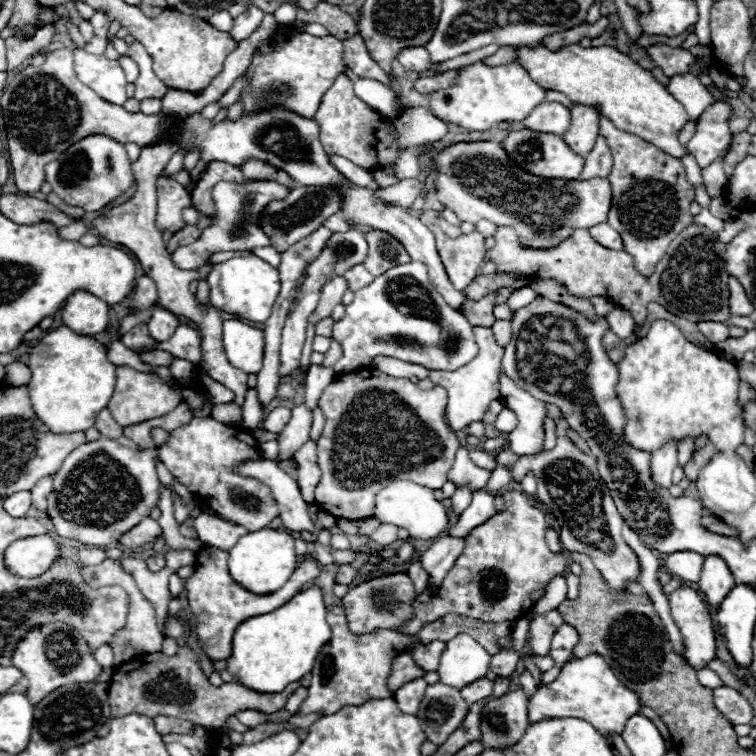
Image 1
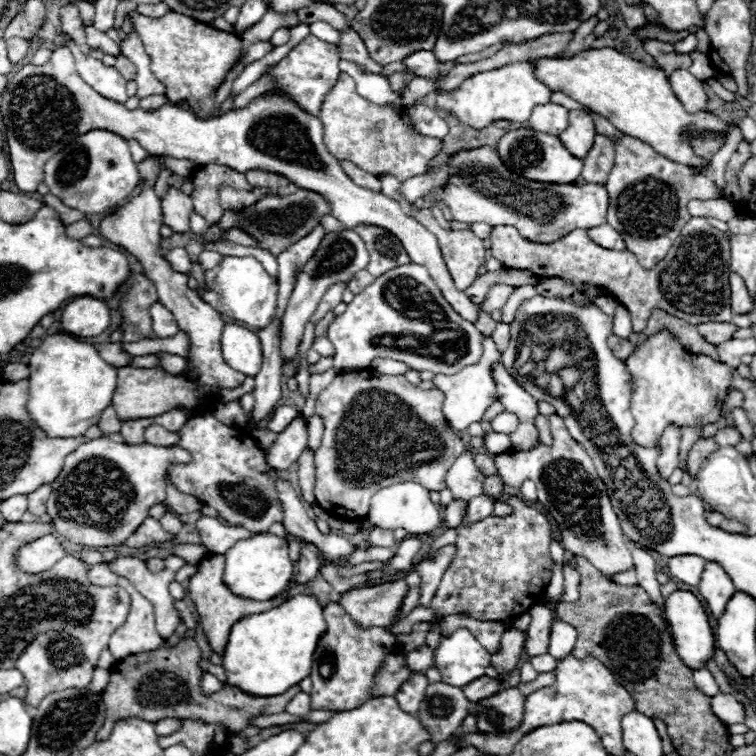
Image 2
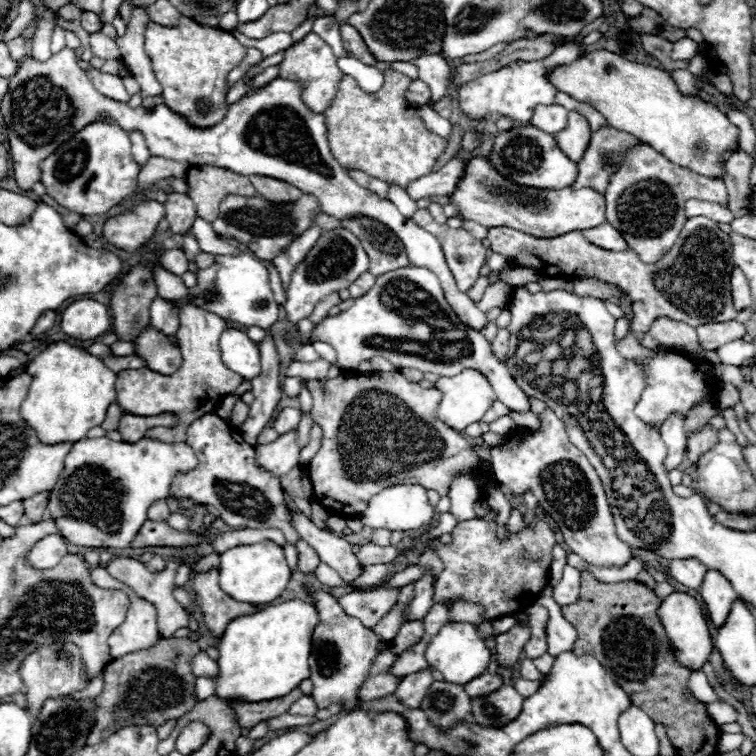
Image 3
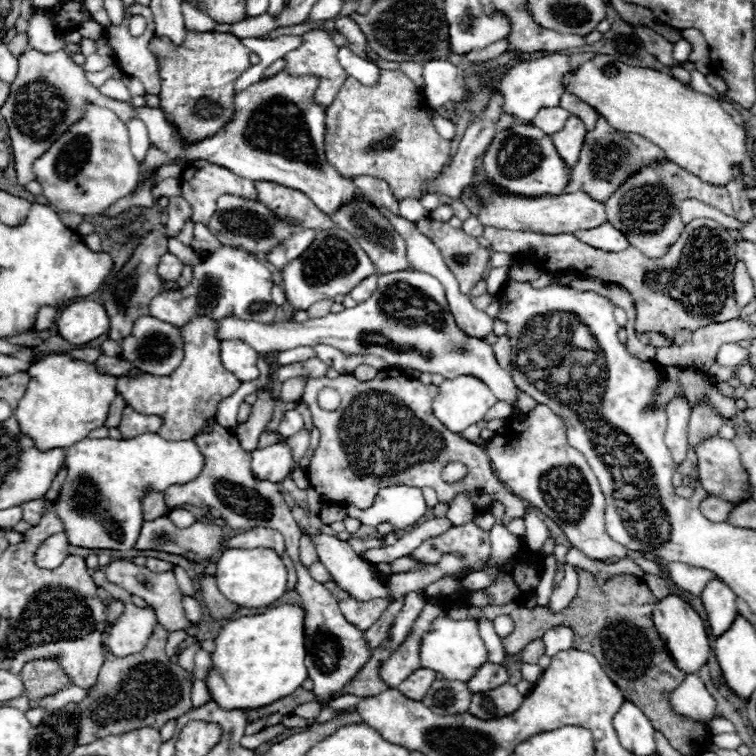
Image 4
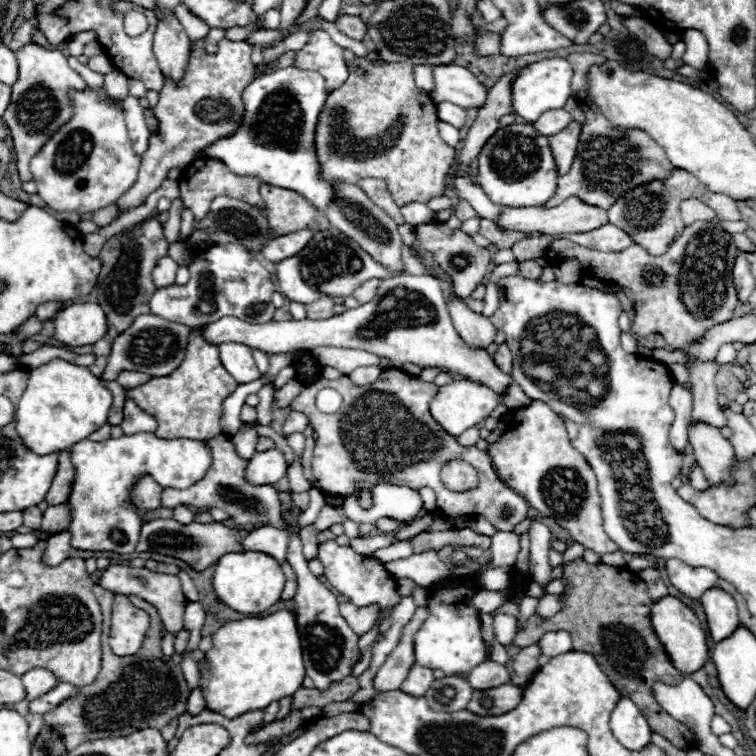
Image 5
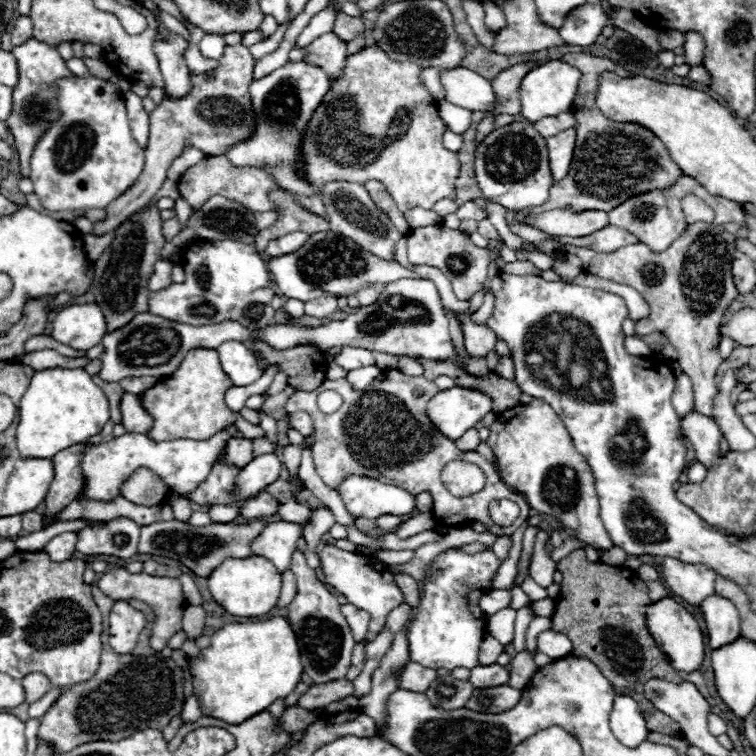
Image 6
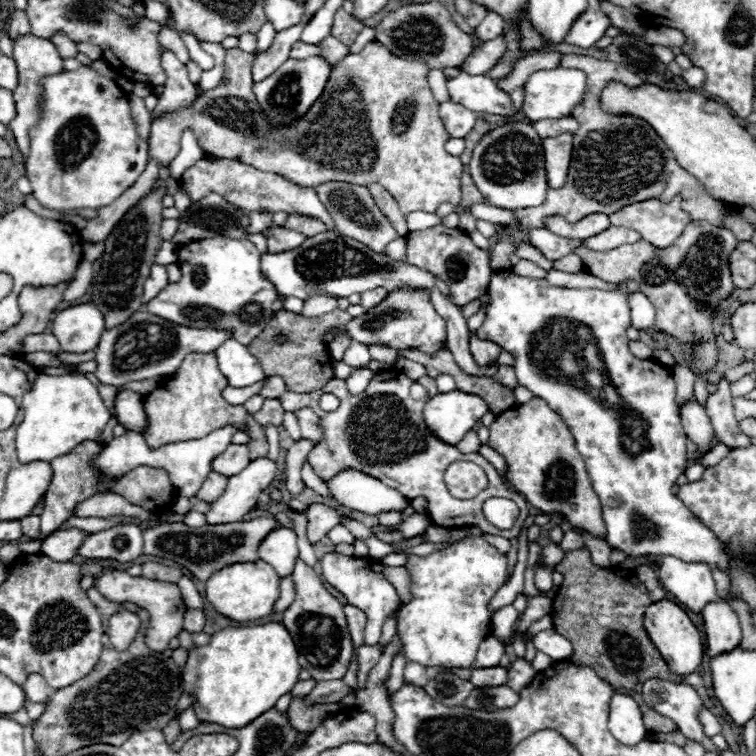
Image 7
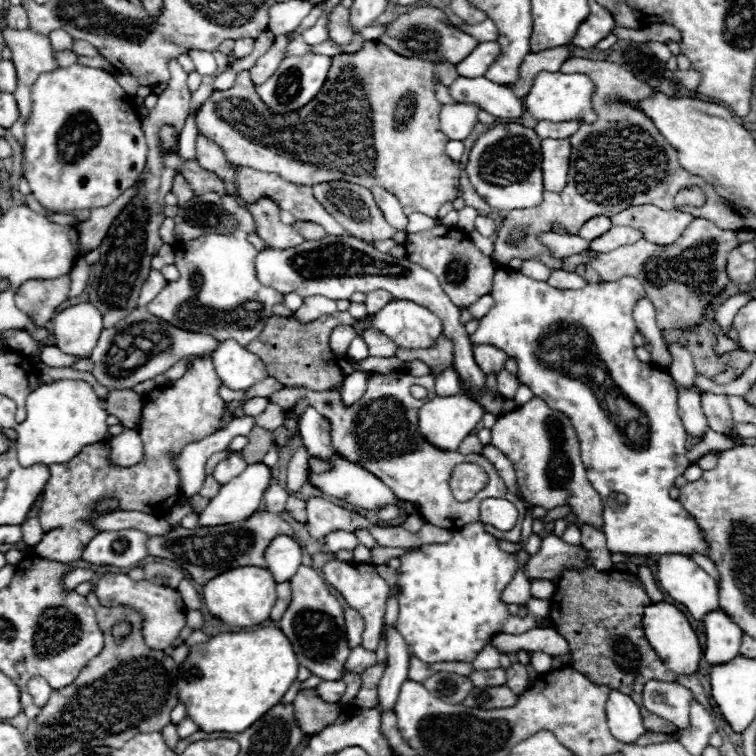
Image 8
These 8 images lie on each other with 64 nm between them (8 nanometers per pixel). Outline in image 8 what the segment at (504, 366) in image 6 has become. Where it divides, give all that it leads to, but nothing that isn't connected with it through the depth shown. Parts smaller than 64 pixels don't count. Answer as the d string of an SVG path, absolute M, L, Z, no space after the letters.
M500 370L500 374L496 376L496 382L498 382L498 390L508 398L512 400L514 394L516 394L516 388L520 386L518 378L514 374L510 374L508 370Z

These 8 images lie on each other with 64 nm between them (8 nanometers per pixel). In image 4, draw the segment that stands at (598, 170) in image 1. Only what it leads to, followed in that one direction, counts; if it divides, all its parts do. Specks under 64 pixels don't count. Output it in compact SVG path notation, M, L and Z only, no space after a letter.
M600 118L596 122L596 128L586 134L586 140L584 140L584 146L580 152L580 160L574 164L570 182L564 188L564 192L584 190L584 192L592 194L592 198L604 202L616 190L616 186L620 186L620 182L624 182L624 178L640 166L642 160L650 160L654 156L664 158L664 152L658 146L654 146L652 142L648 142L646 138L642 138L638 134L628 134L622 130L616 130L604 118Z

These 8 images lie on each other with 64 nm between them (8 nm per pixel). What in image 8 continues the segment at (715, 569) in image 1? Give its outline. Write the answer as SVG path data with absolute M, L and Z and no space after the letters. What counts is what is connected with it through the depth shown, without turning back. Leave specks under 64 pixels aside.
M722 608L712 610L704 616L704 632L706 632L706 650L704 658L710 664L720 664L732 660L732 656L740 654L742 630Z

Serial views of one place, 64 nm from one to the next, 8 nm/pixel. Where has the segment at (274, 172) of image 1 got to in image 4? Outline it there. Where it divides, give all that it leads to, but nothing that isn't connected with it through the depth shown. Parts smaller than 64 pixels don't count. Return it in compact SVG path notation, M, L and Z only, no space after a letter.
M254 180L258 200L264 202L276 216L298 220L304 228L329 230L334 226L332 219L320 211L305 194L298 190L280 186L276 182Z

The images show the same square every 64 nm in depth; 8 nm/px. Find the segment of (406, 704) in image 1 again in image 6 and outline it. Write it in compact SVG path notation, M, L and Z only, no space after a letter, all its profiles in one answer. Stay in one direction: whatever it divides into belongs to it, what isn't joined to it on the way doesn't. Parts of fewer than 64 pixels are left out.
M410 662L404 668L402 680L400 680L400 688L404 688L404 690L416 690L416 692L426 692L430 688L432 680L436 680L436 670L424 668L418 662Z

